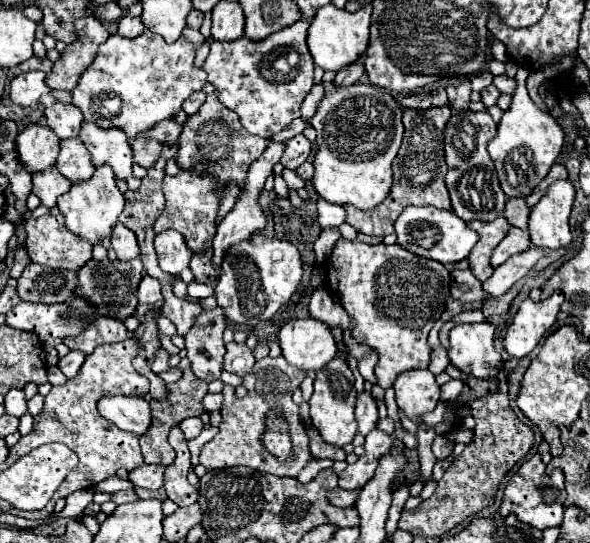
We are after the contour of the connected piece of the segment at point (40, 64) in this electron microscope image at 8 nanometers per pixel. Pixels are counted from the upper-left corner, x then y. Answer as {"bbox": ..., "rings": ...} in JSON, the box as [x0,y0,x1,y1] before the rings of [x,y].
{"bbox":[19,58,53,72],"rings":[[[31,58],[29,62],[25,62],[25,64],[21,64],[19,66],[21,68],[21,72],[29,72],[29,70],[43,70],[43,72],[51,72],[51,68],[53,68],[53,62],[51,60],[47,60],[47,58]]]}

